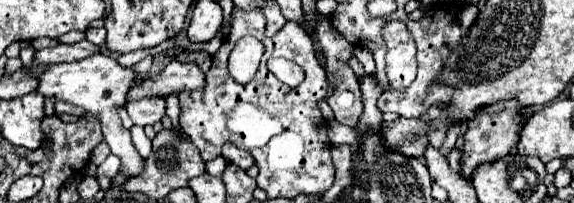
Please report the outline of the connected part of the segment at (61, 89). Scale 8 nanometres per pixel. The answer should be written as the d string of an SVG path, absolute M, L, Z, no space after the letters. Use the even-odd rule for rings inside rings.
M96 53L96 55L90 55L76 63L60 63L60 65L48 67L40 75L40 83L38 83L36 91L40 91L44 97L56 97L56 101L58 99L68 101L90 113L98 113L100 121L102 121L104 141L110 145L112 155L116 155L120 159L120 173L124 173L124 177L132 179L144 171L144 159L136 151L136 147L130 139L130 131L122 127L122 121L118 117L118 107L124 105L128 87L132 87L132 81L136 81L136 79L138 79L138 75L132 67L122 67L116 59Z

